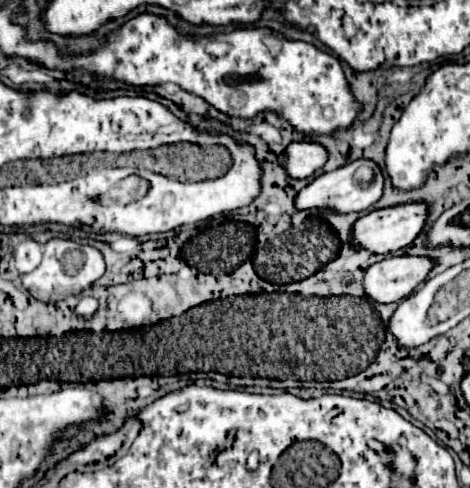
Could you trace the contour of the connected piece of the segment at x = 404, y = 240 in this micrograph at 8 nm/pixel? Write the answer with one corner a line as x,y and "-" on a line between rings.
404,204
398,208
374,210
354,222
352,232
350,232
350,244
356,250
366,250
370,254
386,256
386,254
392,254
392,252
412,244
412,240
420,234
424,220
426,220
426,204

